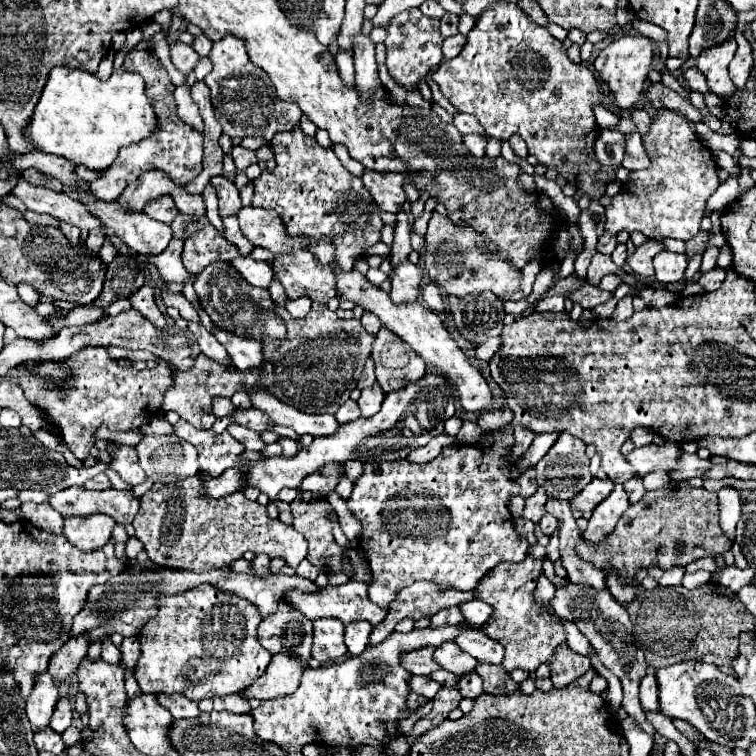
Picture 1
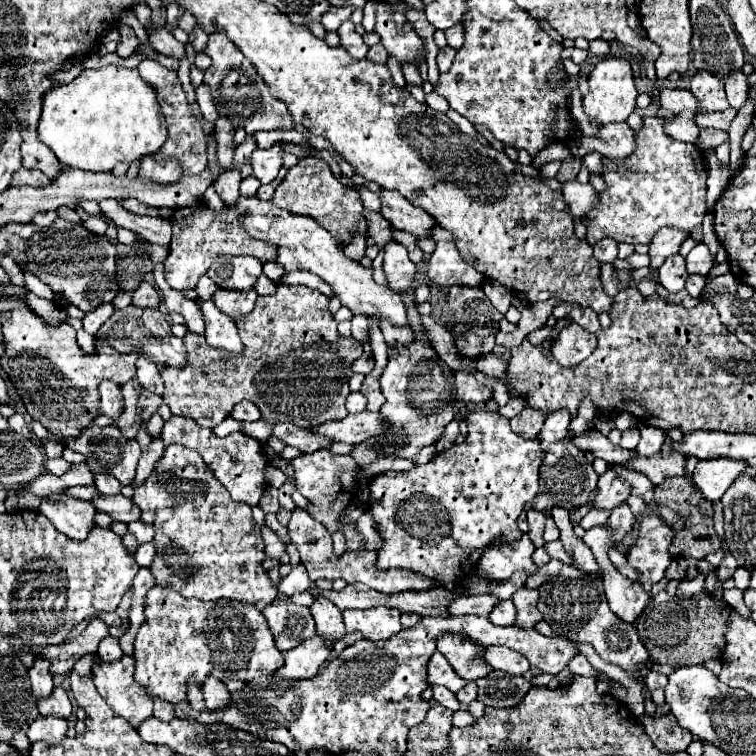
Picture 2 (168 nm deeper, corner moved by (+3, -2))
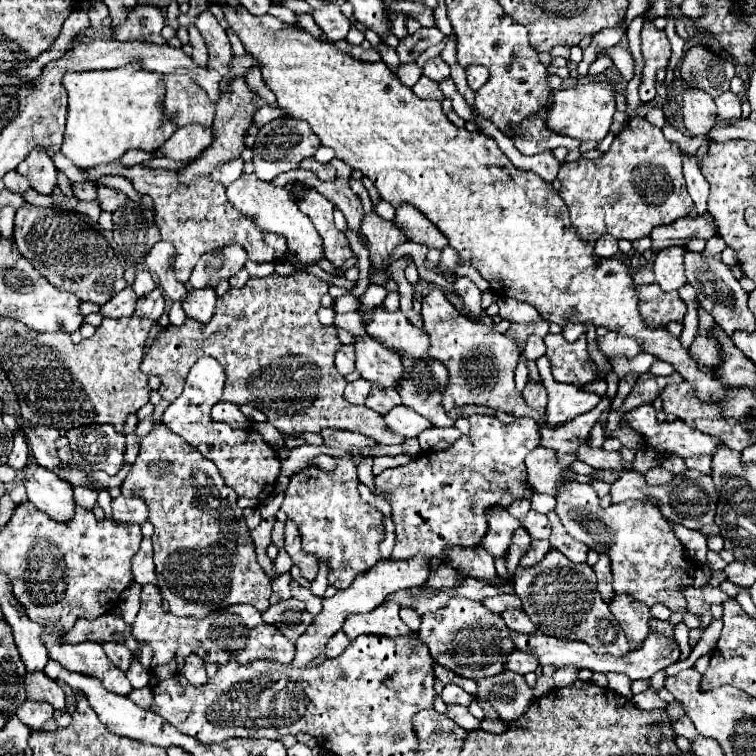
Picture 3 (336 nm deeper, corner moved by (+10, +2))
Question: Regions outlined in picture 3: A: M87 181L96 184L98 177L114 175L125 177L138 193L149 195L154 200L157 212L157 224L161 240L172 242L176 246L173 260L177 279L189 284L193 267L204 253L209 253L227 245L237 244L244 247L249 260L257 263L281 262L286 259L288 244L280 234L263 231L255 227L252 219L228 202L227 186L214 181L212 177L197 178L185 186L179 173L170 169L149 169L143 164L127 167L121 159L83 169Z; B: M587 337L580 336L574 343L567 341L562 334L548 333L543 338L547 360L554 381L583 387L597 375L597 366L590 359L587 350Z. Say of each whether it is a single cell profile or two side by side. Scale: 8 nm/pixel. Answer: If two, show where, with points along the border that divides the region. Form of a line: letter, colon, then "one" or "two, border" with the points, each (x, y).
A: one
B: one

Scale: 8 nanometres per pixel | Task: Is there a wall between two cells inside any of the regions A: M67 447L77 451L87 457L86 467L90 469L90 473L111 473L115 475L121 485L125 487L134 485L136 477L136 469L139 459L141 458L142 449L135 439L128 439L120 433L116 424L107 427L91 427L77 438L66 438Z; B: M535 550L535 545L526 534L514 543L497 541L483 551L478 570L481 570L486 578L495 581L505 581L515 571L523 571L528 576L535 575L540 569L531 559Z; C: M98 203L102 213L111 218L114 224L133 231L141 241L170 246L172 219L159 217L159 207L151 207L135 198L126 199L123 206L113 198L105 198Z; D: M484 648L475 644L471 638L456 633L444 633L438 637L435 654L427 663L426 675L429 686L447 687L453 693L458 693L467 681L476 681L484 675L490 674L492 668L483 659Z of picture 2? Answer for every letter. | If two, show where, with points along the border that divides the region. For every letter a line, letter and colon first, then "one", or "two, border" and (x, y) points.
A: one
B: one
C: two, border (122, 207), (140, 215), (146, 214), (158, 217)
D: two, border (436, 650), (444, 656), (451, 668), (466, 681)

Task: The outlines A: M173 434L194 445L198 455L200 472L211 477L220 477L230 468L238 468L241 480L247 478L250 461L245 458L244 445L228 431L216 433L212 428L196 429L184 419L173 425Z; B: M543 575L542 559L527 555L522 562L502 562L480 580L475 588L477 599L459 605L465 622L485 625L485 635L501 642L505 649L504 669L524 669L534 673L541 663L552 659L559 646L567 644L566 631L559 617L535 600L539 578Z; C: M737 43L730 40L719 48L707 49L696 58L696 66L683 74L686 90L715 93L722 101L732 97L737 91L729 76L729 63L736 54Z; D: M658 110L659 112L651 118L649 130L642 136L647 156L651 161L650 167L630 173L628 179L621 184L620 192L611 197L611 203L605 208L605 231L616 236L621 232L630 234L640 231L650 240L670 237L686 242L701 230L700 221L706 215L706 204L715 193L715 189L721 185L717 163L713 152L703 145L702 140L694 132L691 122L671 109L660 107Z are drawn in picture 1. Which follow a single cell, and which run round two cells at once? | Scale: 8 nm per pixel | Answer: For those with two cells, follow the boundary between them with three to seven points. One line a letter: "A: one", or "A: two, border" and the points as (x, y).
A: one
B: two, border (477, 598), (485, 600), (493, 609), (485, 624)
C: two, border (696, 66), (705, 79), (709, 91)
D: one

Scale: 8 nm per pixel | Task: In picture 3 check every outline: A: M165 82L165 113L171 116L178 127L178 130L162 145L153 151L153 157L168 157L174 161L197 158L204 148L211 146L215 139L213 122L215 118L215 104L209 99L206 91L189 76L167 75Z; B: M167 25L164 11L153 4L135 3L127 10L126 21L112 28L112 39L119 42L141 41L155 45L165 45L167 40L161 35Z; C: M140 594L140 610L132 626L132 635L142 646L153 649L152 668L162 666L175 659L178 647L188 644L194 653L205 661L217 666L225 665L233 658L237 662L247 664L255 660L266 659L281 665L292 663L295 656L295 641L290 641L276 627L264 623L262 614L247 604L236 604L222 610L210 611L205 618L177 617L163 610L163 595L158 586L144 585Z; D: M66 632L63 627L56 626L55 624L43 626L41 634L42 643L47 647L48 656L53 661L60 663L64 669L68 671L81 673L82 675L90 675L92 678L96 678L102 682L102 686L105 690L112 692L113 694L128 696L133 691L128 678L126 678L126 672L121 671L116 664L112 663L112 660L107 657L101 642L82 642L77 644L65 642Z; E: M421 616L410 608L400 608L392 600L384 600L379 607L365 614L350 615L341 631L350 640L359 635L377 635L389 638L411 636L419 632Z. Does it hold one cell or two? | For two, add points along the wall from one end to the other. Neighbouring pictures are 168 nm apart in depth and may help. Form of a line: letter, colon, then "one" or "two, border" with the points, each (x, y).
A: two, border (212, 126), (191, 123), (178, 128)
B: one
C: one
D: one
E: two, border (401, 608), (398, 611), (399, 618), (414, 633)

